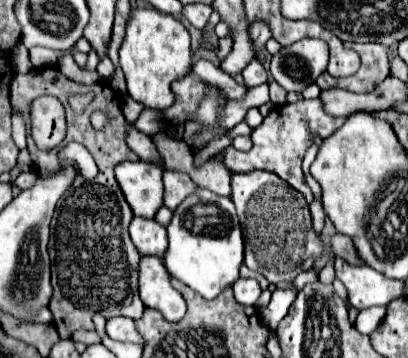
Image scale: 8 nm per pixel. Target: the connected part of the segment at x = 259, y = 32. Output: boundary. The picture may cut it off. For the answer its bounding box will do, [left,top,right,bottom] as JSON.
[248,22,272,56]

